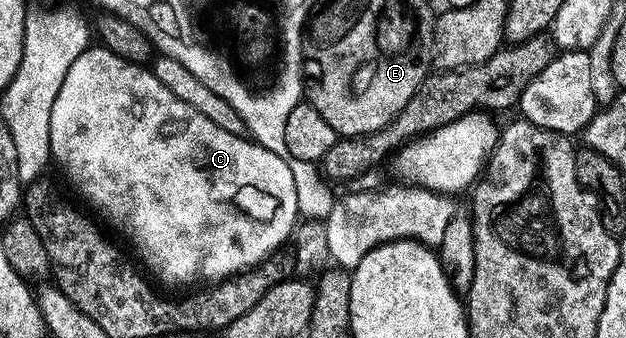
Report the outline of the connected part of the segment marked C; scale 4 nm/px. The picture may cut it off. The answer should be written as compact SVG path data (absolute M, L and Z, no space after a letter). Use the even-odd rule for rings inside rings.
M98 44L81 52L77 60L65 72L65 80L61 80L61 92L57 92L57 100L53 100L53 112L49 112L49 144L54 165L63 169L65 177L71 181L71 186L84 198L91 202L91 206L111 226L116 226L127 237L129 245L135 249L137 257L143 261L142 269L148 275L155 274L159 282L167 286L191 286L194 282L207 282L206 284L218 284L224 278L234 278L237 274L253 270L266 262L276 253L275 250L283 241L294 235L297 219L300 217L297 202L296 185L293 180L293 172L285 159L280 158L274 152L269 152L261 147L250 137L225 132L225 128L217 128L213 120L201 116L201 112L193 112L189 104L183 100L177 100L161 80L150 69L142 65L127 62L121 56L109 52Z

